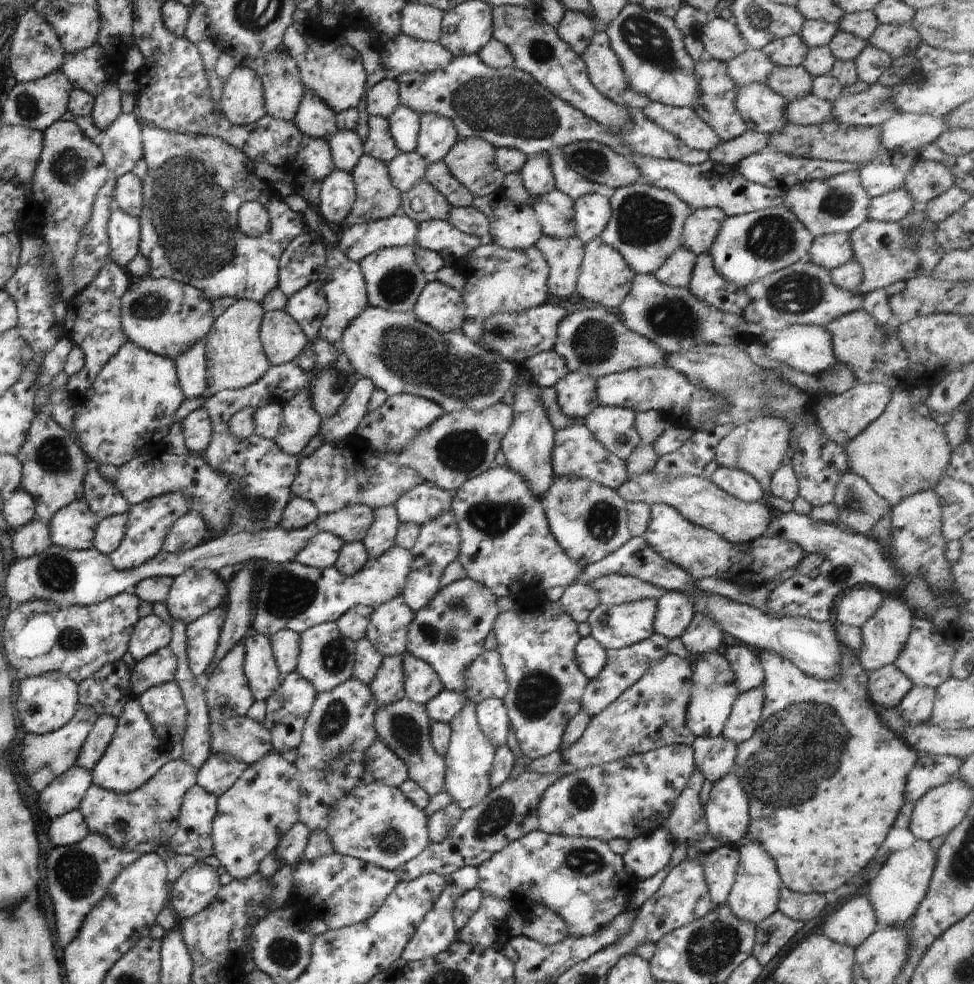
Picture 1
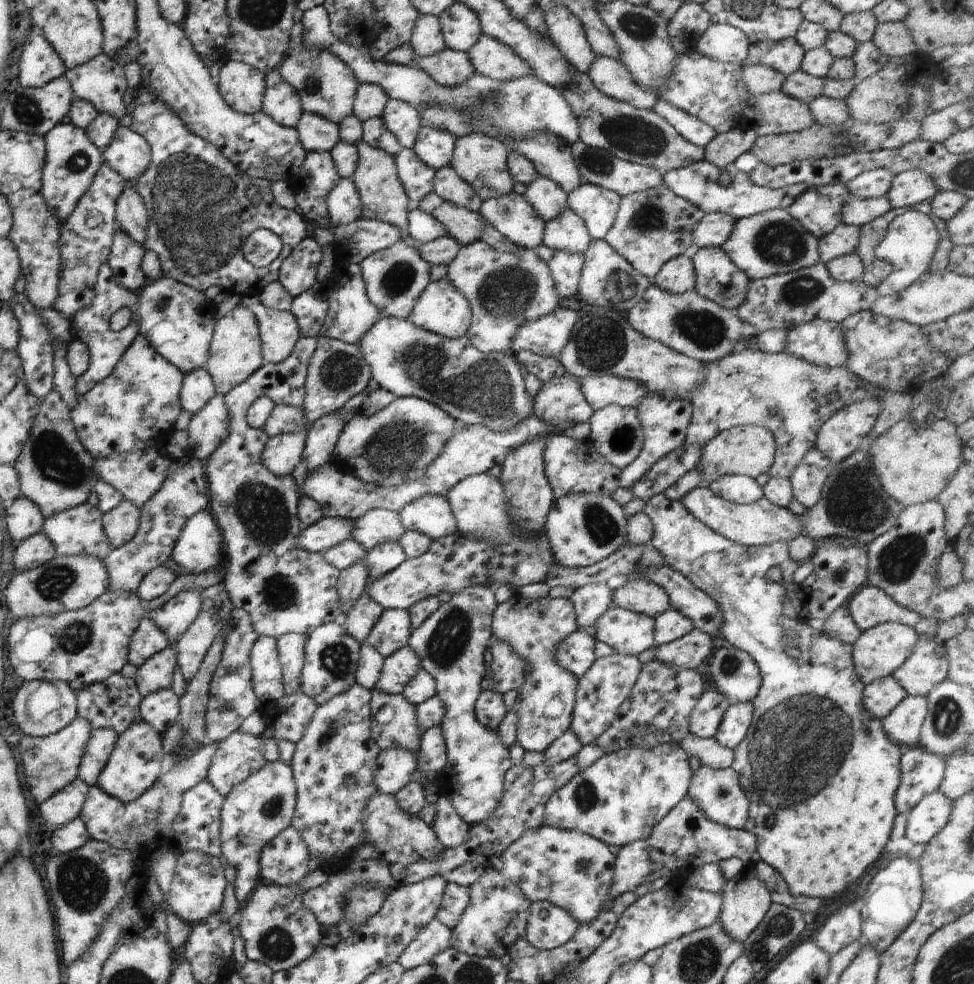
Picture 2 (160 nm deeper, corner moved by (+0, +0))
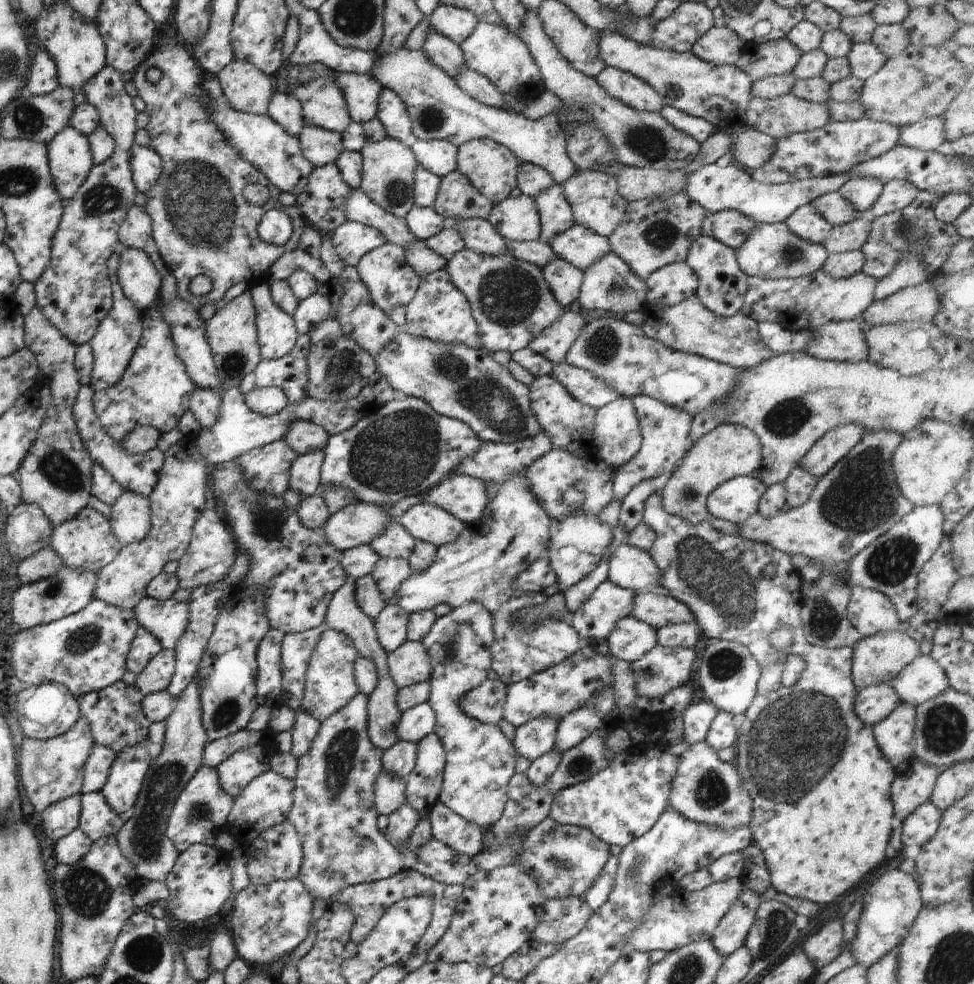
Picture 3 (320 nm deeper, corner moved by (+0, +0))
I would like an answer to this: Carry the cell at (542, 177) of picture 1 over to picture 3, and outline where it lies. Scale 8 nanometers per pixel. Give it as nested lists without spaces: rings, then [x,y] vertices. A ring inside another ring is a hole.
[[[552,184],[548,190],[538,194],[534,202],[542,226],[539,242],[548,243],[558,234],[566,232],[570,226],[574,226],[573,211],[561,185]]]

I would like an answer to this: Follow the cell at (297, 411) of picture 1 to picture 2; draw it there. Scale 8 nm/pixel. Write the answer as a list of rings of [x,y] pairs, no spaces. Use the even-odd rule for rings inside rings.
[[[308,431],[283,434],[267,440],[261,454],[262,464],[277,477],[292,475],[303,457]]]

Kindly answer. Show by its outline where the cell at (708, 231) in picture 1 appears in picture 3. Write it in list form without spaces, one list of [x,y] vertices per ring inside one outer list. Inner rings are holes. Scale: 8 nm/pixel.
[[[736,210],[708,213],[701,227],[701,235],[710,236],[730,249],[738,249],[757,228],[756,222]]]

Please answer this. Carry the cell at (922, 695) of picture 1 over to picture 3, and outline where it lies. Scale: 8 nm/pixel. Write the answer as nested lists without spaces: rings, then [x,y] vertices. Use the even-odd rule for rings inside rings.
[[[900,702],[899,706],[890,714],[886,716],[884,720],[880,720],[874,728],[874,739],[880,748],[880,752],[890,760],[890,764],[898,766],[902,762],[908,762],[908,760],[914,756],[915,746],[915,722],[916,722],[916,706],[912,704],[906,704],[906,702]]]

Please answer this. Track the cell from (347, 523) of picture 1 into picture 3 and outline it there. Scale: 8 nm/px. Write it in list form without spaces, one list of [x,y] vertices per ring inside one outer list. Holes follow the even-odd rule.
[[[390,522],[386,526],[386,530],[376,536],[370,547],[380,557],[385,558],[402,558],[407,560],[412,556],[414,552],[414,546],[416,546],[418,540],[414,539],[408,532],[399,524],[399,522]]]

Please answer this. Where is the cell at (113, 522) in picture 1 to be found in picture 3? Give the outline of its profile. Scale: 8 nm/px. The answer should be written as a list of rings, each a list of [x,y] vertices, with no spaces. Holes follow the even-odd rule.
[[[125,491],[112,505],[112,516],[108,522],[120,545],[140,542],[150,530],[149,498]]]

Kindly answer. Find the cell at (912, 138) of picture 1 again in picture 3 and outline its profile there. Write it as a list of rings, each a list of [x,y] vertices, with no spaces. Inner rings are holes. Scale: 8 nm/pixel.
[[[868,117],[856,121],[832,122],[819,130],[795,133],[776,139],[772,160],[762,164],[768,184],[794,183],[799,179],[821,178],[847,172],[852,166],[883,156],[895,148],[900,126],[882,123]]]

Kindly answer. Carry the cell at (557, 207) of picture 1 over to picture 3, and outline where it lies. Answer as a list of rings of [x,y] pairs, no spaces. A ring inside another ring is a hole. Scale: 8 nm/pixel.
[[[577,223],[570,226],[566,232],[552,238],[548,246],[554,250],[556,256],[576,266],[582,272],[590,264],[600,260],[604,254],[612,252],[608,237],[596,235],[592,230]]]

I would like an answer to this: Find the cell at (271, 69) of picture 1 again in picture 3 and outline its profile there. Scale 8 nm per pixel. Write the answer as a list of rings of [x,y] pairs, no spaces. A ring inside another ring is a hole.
[[[276,89],[268,104],[267,116],[278,122],[288,134],[299,136],[305,126],[302,112],[302,104],[298,98]]]

